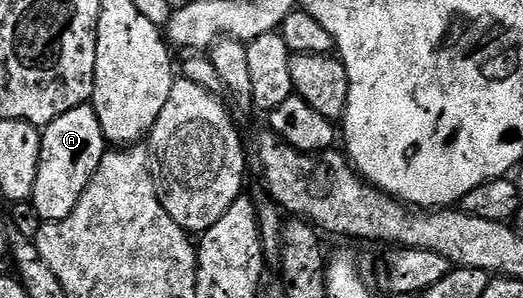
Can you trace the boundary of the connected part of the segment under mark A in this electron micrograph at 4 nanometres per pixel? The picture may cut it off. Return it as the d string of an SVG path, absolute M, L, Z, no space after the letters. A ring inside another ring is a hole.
M89 104L75 106L75 110L67 110L67 114L63 114L52 120L50 124L44 125L41 134L39 174L35 178L35 190L31 201L31 207L42 216L40 218L42 221L62 220L67 218L67 214L71 214L71 210L75 210L83 190L87 190L87 186L93 181L95 170L99 170L99 162L105 157L106 151L107 141L99 126L99 118Z

